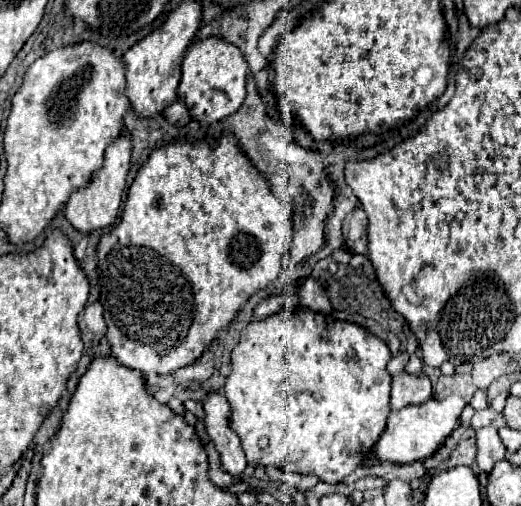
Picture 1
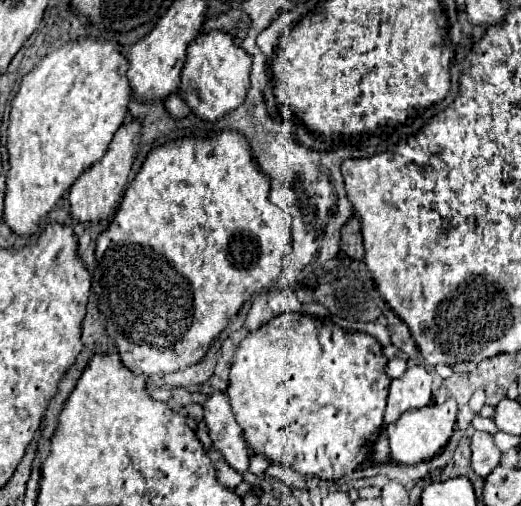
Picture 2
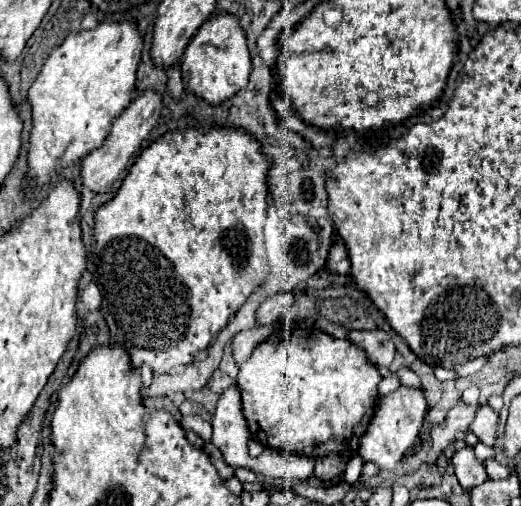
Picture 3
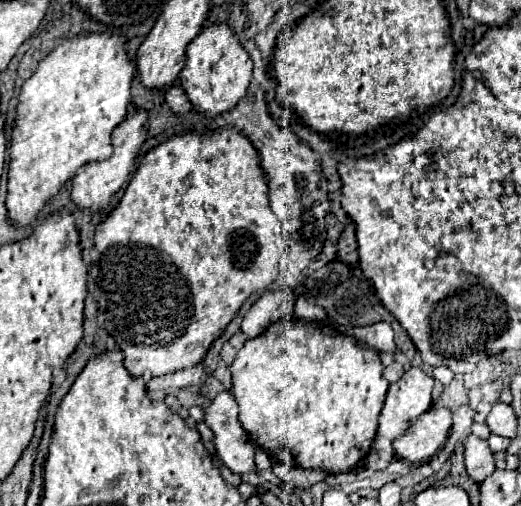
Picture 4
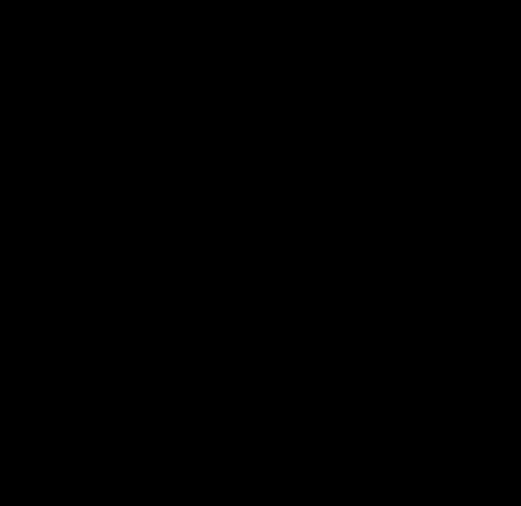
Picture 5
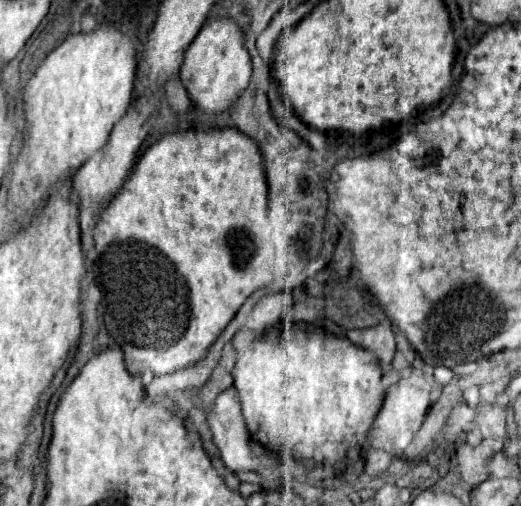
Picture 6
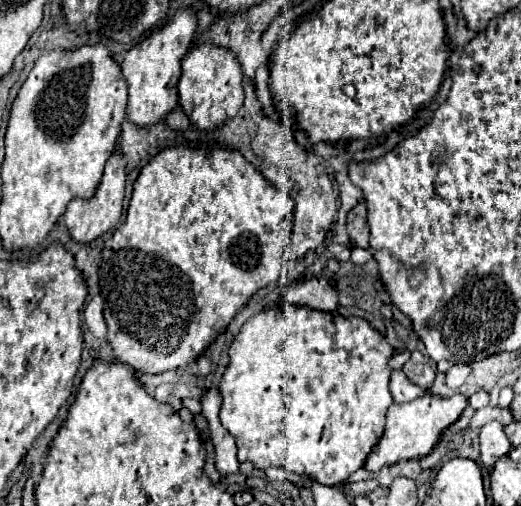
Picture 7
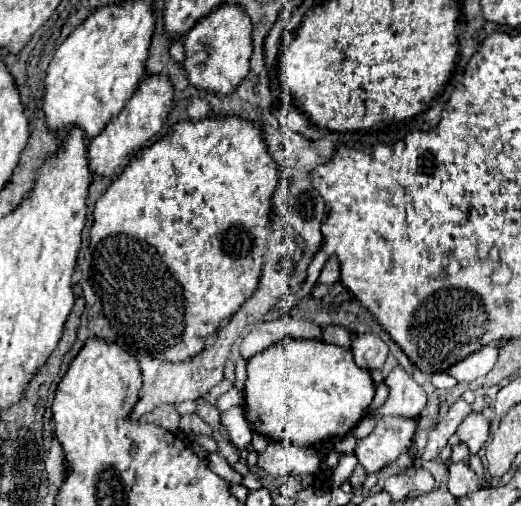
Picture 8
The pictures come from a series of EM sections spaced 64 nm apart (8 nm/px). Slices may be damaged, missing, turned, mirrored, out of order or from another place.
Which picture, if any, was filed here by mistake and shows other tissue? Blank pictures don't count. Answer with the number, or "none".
none

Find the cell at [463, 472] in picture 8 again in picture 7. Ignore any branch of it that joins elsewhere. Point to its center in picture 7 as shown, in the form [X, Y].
[494, 443]

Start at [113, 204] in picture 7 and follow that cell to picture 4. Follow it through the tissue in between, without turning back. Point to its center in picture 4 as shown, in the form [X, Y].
[95, 184]

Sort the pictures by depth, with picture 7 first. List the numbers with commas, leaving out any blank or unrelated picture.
7, 1, 2, 4, 6, 3, 8

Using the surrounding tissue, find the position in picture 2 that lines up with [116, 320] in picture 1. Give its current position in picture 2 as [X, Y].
[116, 320]

